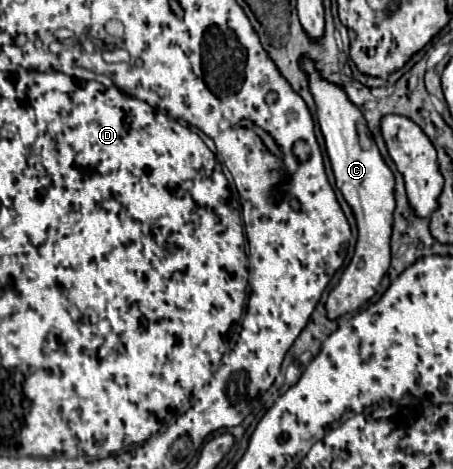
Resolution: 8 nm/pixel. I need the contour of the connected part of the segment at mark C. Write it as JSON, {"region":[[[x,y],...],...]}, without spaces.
{"region":[[[302,60],[302,68],[310,80],[310,92],[318,106],[318,124],[326,140],[326,152],[332,162],[336,186],[354,212],[358,224],[358,242],[354,258],[344,270],[338,286],[328,294],[326,310],[328,318],[338,318],[346,312],[360,308],[380,288],[380,280],[390,266],[390,230],[394,214],[394,174],[382,160],[374,138],[366,126],[362,112],[342,94],[342,88],[326,82],[314,70],[310,60]]]}

